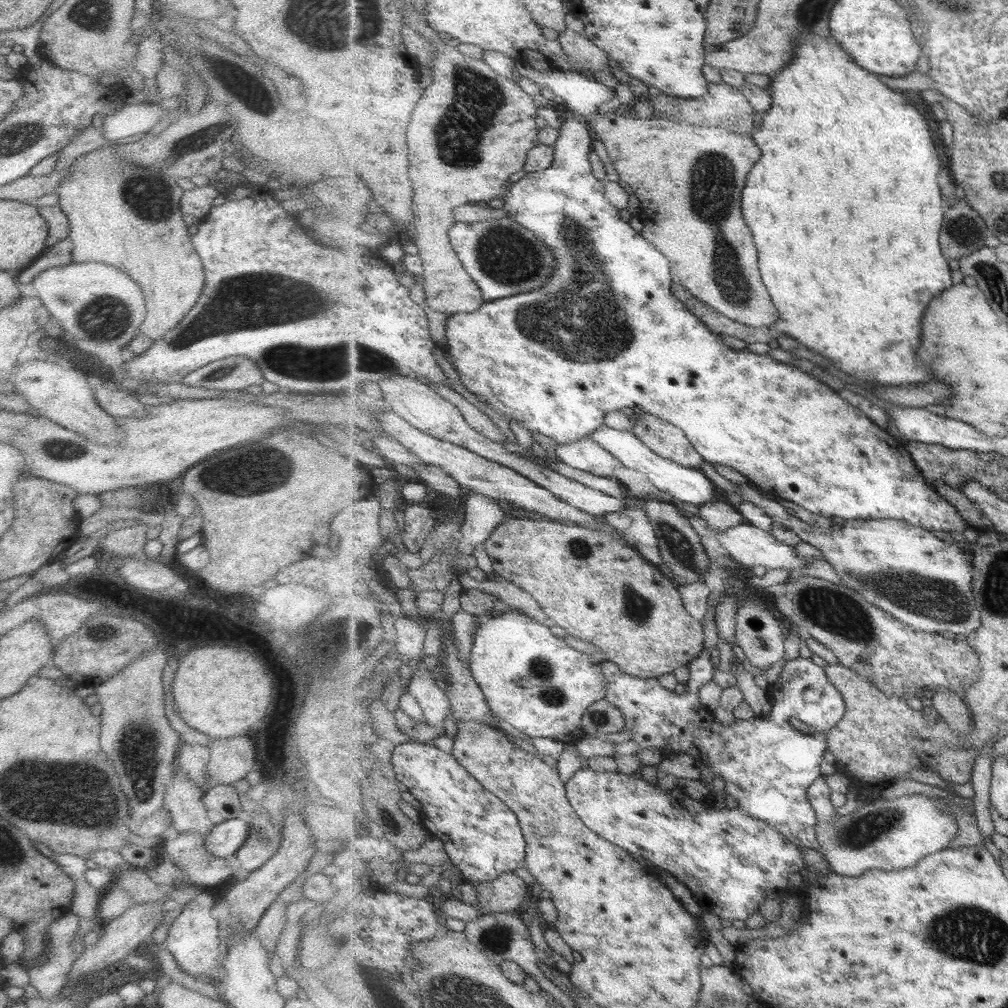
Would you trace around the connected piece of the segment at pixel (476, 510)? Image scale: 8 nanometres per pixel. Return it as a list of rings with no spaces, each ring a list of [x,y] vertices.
[[[471,492],[467,502],[467,517],[460,531],[459,551],[466,556],[475,555],[476,547],[485,543],[503,522],[506,514],[496,499]]]

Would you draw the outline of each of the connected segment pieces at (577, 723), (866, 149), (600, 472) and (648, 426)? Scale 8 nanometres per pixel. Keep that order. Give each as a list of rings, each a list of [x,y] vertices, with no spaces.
[[[509,606],[504,607],[503,613],[498,613],[492,618],[485,618],[481,621],[481,625],[477,628],[475,634],[475,645],[473,648],[471,671],[485,692],[487,701],[490,707],[493,709],[495,715],[501,716],[505,721],[512,724],[519,731],[529,735],[534,738],[553,738],[559,740],[560,742],[565,742],[569,744],[576,744],[582,742],[586,738],[587,732],[583,727],[584,718],[587,715],[590,708],[597,702],[605,700],[608,696],[608,683],[606,675],[603,671],[603,663],[594,662],[592,655],[576,650],[572,648],[564,637],[558,638],[554,632],[552,632],[552,627],[546,626],[546,624],[541,624],[535,619],[530,618],[526,612],[520,610],[520,608],[512,608]]]
[[[800,33],[795,46],[795,59],[782,72],[773,76],[773,80],[774,84],[768,91],[773,99],[771,109],[764,115],[761,128],[752,134],[759,147],[764,148],[764,160],[756,164],[752,176],[747,180],[744,212],[748,216],[748,224],[752,224],[752,230],[756,232],[764,280],[776,300],[776,306],[782,312],[782,320],[779,320],[774,328],[790,337],[794,336],[801,345],[808,345],[812,350],[821,352],[836,368],[863,380],[864,383],[899,387],[932,380],[934,376],[931,366],[919,359],[919,348],[923,344],[922,318],[930,302],[936,296],[942,296],[942,292],[950,290],[955,284],[950,262],[943,253],[941,244],[947,208],[940,188],[942,158],[934,142],[930,120],[908,100],[905,93],[889,87],[880,75],[863,68],[857,60],[852,60],[852,54],[848,54],[844,45],[832,40],[832,37]]]
[[[589,437],[580,442],[558,445],[556,450],[560,460],[566,464],[605,478],[614,478],[616,469],[623,465],[614,454]]]
[[[643,414],[633,431],[648,448],[678,464],[700,469],[706,462],[689,440],[687,433],[662,417]]]

